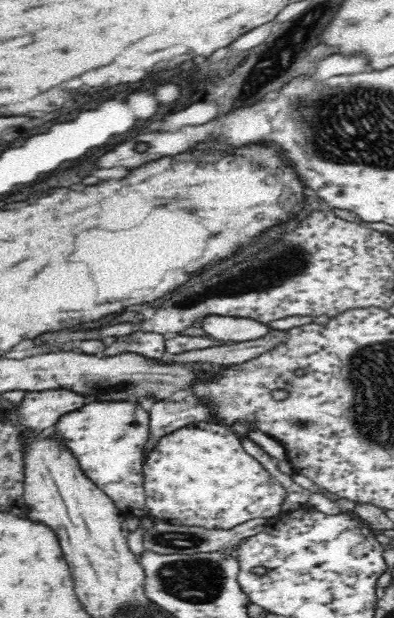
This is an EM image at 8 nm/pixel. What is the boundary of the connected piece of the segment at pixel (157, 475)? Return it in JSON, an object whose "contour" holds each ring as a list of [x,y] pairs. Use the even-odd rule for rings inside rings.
{"contour":[[[189,423],[159,437],[157,446],[144,455],[141,465],[146,506],[154,520],[171,525],[193,525],[207,529],[229,529],[255,518],[271,520],[282,512],[286,490],[276,484],[269,470],[242,447],[242,438],[221,424]]]}

